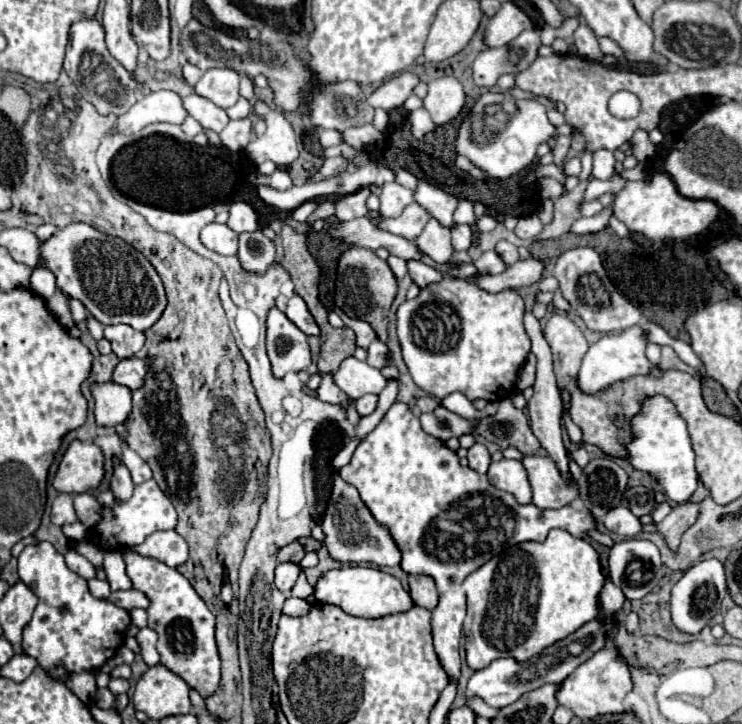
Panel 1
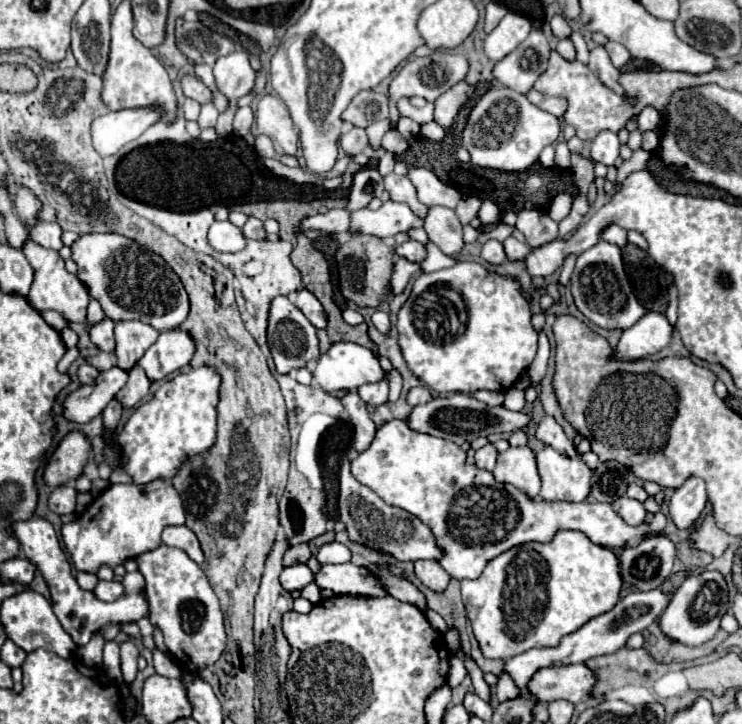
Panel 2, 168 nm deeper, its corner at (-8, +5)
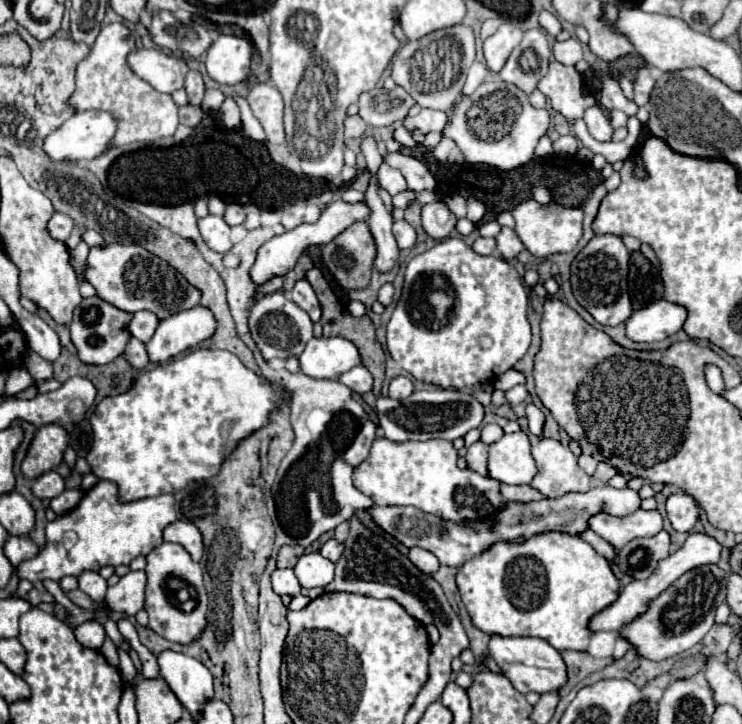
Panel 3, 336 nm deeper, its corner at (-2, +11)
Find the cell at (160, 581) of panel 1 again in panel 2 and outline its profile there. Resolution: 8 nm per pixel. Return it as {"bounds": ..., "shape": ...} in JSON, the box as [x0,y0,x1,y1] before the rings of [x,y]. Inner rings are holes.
{"bounds":[137,545,227,673],"shape":[[[159,545],[137,557],[139,573],[145,577],[149,597],[149,621],[163,631],[167,653],[189,673],[199,673],[219,661],[227,647],[223,611],[203,569],[187,557],[183,549]]]}

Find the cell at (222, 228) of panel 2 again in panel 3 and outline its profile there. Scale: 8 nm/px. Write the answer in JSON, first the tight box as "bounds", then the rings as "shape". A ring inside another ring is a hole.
{"bounds":[197,215,233,253],"shape":[[[207,215],[207,217],[199,219],[197,225],[199,225],[201,237],[209,249],[213,249],[217,253],[227,253],[233,247],[231,239],[229,239],[231,227],[225,223],[225,219],[221,215]]]}

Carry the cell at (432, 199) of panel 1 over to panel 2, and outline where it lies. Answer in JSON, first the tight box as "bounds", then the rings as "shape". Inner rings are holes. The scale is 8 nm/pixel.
{"bounds":[407,167,461,209],"shape":[[[409,167],[407,177],[417,187],[417,197],[423,205],[427,205],[427,207],[443,205],[449,209],[457,207],[461,193],[457,189],[441,183],[433,171],[423,169],[423,167]]]}

